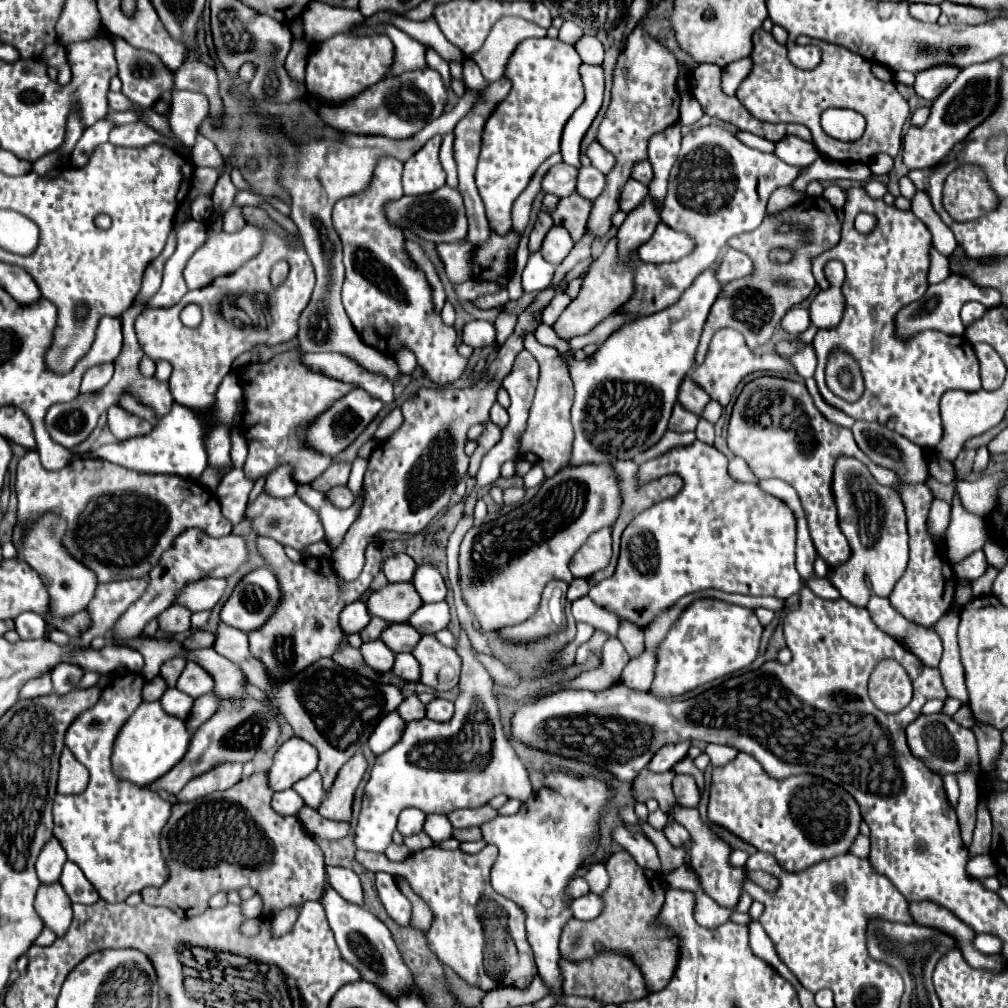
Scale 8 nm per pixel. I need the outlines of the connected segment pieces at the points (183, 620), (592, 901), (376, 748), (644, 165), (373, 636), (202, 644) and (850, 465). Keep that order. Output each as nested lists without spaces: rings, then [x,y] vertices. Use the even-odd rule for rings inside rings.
[[[174,604],[172,608],[164,610],[158,620],[160,620],[160,630],[168,632],[168,634],[176,634],[176,632],[186,632],[192,628],[190,624],[190,612],[188,608],[180,606],[180,604]]]
[[[586,894],[572,902],[572,912],[578,920],[594,920],[604,910],[604,900],[598,894]]]
[[[390,712],[372,732],[372,736],[368,740],[370,750],[374,754],[384,754],[386,750],[390,750],[400,740],[400,736],[404,734],[404,728],[406,728],[406,722],[400,718],[400,714]]]
[[[644,160],[644,162],[638,162],[636,166],[634,166],[634,170],[632,170],[632,178],[636,178],[638,182],[642,182],[642,184],[650,184],[650,180],[652,180],[652,166],[648,164],[648,160]]]
[[[372,618],[372,620],[370,620],[370,624],[360,632],[360,636],[362,636],[362,640],[364,640],[364,642],[378,640],[378,638],[380,638],[380,634],[384,632],[384,628],[388,628],[388,626],[390,626],[390,622],[388,622],[388,620]]]
[[[194,630],[186,640],[184,640],[184,648],[186,650],[198,650],[198,648],[208,648],[214,644],[214,634],[212,632],[204,632],[204,630]]]
[[[838,456],[832,476],[832,494],[838,508],[840,528],[852,546],[852,556],[848,562],[830,568],[826,578],[834,584],[840,596],[854,606],[866,606],[872,594],[890,596],[908,564],[906,514],[898,492],[878,484],[862,462]]]

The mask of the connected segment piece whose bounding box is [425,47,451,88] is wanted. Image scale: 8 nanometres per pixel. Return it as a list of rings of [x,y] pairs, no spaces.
[[[427,47],[425,57],[427,65],[440,73],[444,80],[445,86],[449,88],[451,76],[448,62],[446,62],[435,50],[430,47]]]

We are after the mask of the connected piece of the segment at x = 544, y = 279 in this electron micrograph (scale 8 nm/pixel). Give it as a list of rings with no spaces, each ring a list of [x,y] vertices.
[[[540,252],[530,254],[528,264],[526,264],[524,272],[522,272],[522,288],[524,288],[524,292],[540,292],[540,290],[548,288],[552,284],[554,272],[556,272],[556,266],[548,264],[540,256]]]

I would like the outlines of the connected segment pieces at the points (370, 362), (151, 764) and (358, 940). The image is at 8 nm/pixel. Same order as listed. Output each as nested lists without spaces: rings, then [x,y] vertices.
[[[466,92],[466,96],[460,98],[456,108],[452,112],[446,112],[432,120],[426,128],[422,128],[418,134],[404,138],[404,140],[392,140],[384,136],[354,136],[354,134],[344,134],[344,140],[340,142],[310,142],[306,146],[292,146],[286,136],[280,140],[284,142],[286,150],[286,160],[284,160],[284,170],[282,170],[282,184],[288,188],[292,196],[292,210],[290,210],[290,220],[296,222],[300,230],[300,238],[304,242],[306,254],[310,256],[314,270],[316,270],[316,286],[312,292],[312,298],[304,312],[300,314],[298,320],[298,346],[302,352],[338,352],[348,356],[350,360],[358,362],[364,370],[372,374],[386,376],[386,380],[394,382],[400,376],[400,368],[394,358],[384,356],[382,352],[376,352],[376,348],[366,346],[352,322],[348,320],[342,300],[340,300],[340,290],[344,282],[344,264],[342,264],[342,244],[338,234],[332,230],[332,220],[330,212],[332,206],[346,196],[354,196],[368,188],[374,176],[374,168],[380,158],[392,156],[402,162],[406,162],[412,154],[416,154],[432,136],[436,134],[446,134],[452,130],[458,120],[470,112],[474,104],[472,92]]]
[[[142,702],[136,712],[128,718],[124,728],[120,730],[116,744],[112,766],[118,778],[130,780],[138,786],[148,786],[168,774],[188,752],[192,740],[192,732],[186,728],[186,720],[166,714],[160,702]]]
[[[326,884],[326,888],[324,888],[324,896],[320,898],[320,904],[326,910],[328,922],[334,930],[336,944],[338,944],[344,960],[348,960],[352,966],[356,966],[356,970],[362,974],[362,980],[368,980],[368,982],[380,986],[394,1000],[400,996],[400,992],[404,988],[418,992],[412,972],[404,964],[404,960],[390,936],[390,930],[386,928],[384,922],[380,922],[372,912],[364,910],[362,906],[356,906],[356,904],[344,900],[330,884]]]

